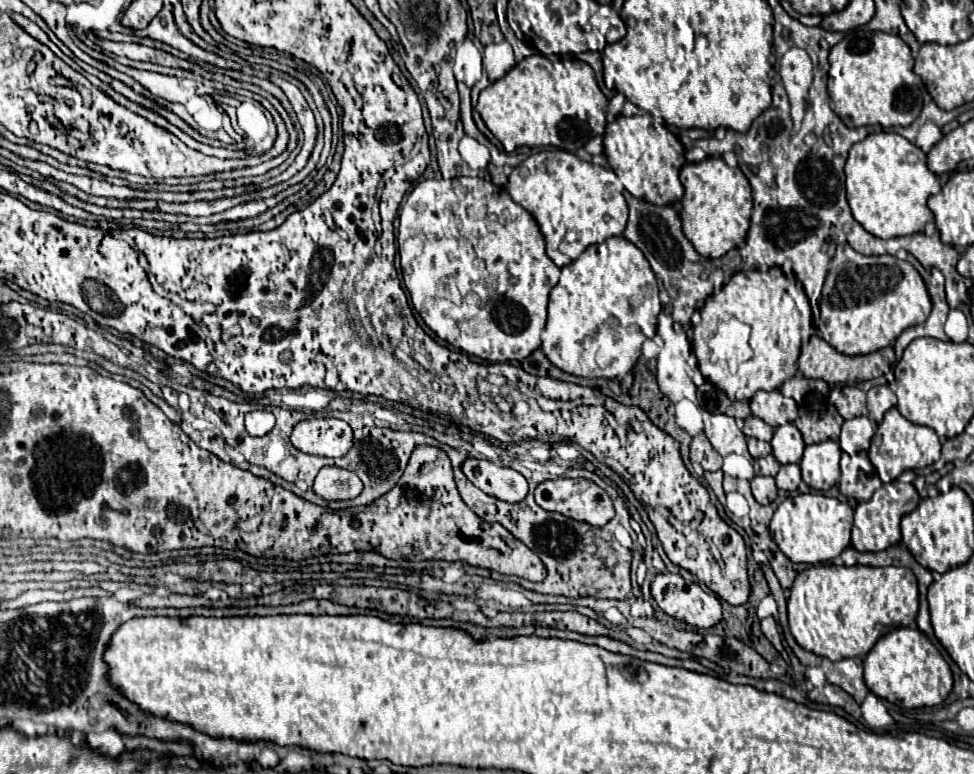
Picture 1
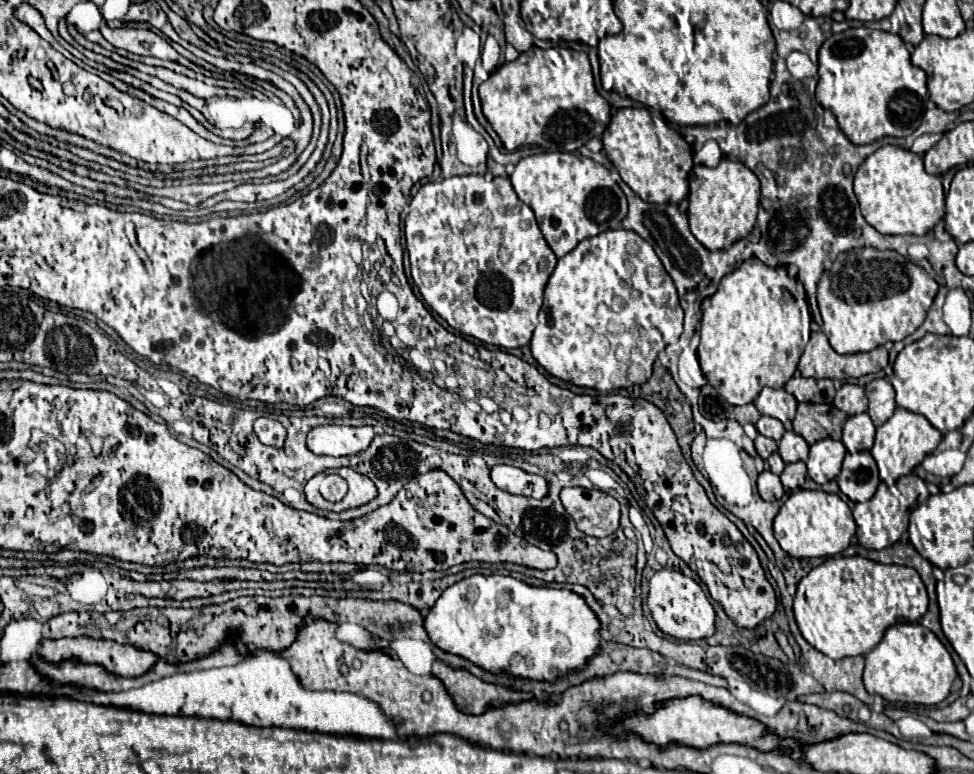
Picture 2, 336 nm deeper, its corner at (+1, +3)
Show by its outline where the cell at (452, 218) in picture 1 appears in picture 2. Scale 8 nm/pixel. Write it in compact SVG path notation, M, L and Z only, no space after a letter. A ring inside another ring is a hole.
M471 174L423 184L409 204L405 238L413 282L429 308L451 328L483 344L507 350L531 342L543 304L543 290L555 270L557 258L547 246L533 210L517 198L509 178Z

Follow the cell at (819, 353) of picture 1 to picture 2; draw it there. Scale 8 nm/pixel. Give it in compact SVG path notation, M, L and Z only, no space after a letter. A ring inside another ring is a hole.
M811 332L811 340L799 360L799 372L811 378L849 380L883 370L889 364L885 346L861 354L837 354L823 332Z

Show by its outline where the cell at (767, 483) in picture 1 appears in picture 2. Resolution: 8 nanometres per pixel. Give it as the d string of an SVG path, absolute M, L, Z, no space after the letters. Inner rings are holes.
M765 470L759 474L759 480L757 480L757 490L759 490L759 496L763 500L769 500L769 502L775 502L775 500L781 500L783 498L783 484L779 480L779 476L775 476L773 472Z

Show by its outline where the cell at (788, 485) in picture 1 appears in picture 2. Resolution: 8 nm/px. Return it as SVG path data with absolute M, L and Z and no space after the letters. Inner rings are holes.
M795 462L795 464L787 464L783 474L781 474L781 482L785 486L785 490L793 492L793 490L799 490L805 482L805 476L807 476L807 468L805 468L805 462Z

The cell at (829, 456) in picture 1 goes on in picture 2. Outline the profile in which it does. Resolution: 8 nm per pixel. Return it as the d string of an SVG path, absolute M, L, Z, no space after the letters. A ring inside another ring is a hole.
M831 438L815 442L811 446L809 460L807 460L809 478L817 484L825 484L837 478L841 472L841 462L843 462L845 452L847 448L843 446L843 442L835 442Z

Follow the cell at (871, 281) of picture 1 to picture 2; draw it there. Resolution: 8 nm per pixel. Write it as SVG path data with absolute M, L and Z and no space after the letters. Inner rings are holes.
M893 250L843 252L831 270L823 272L817 287L817 304L823 318L823 332L839 354L869 352L887 342L903 340L925 320L937 294L937 282L909 258Z

